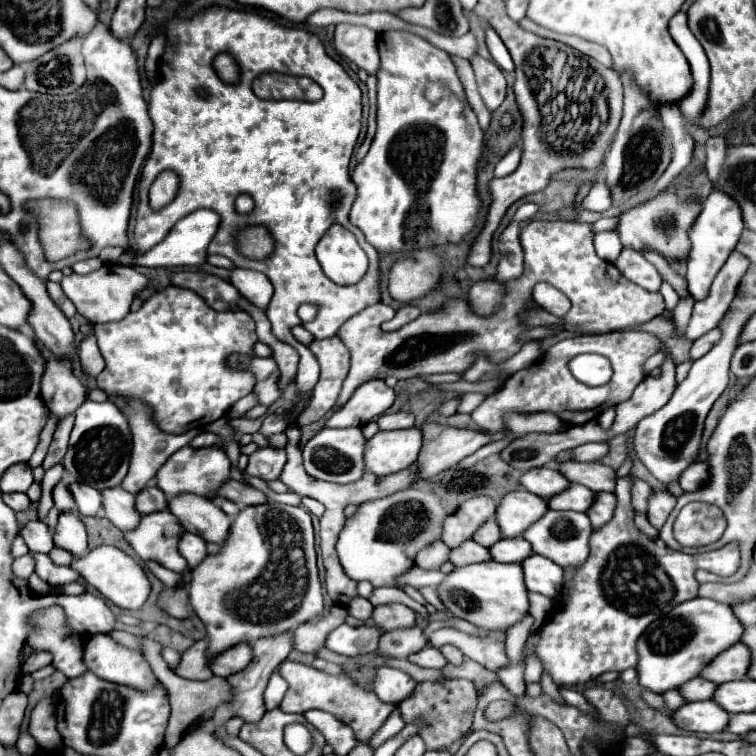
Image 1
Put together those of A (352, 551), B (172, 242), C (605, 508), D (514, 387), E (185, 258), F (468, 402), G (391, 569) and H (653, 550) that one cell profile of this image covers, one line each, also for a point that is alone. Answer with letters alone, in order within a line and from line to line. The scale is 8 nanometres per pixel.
A G
B E
C
D
F
H

